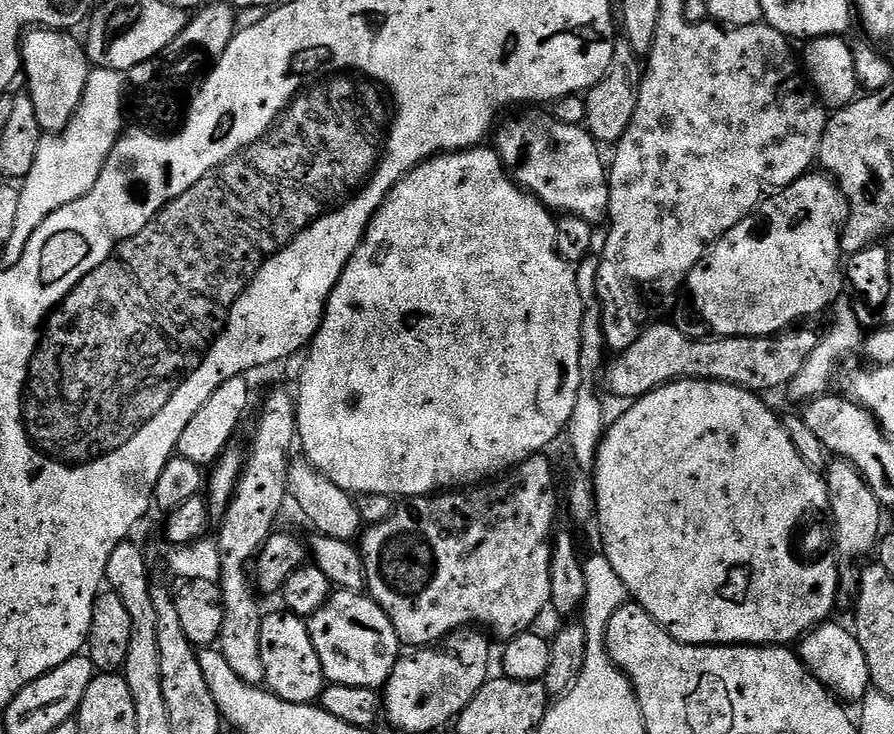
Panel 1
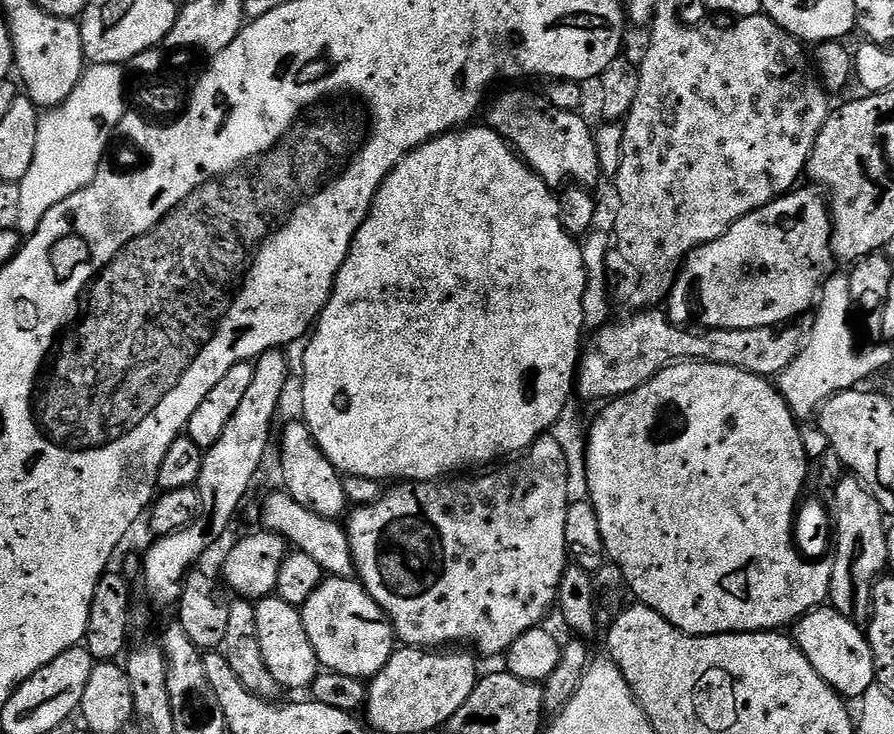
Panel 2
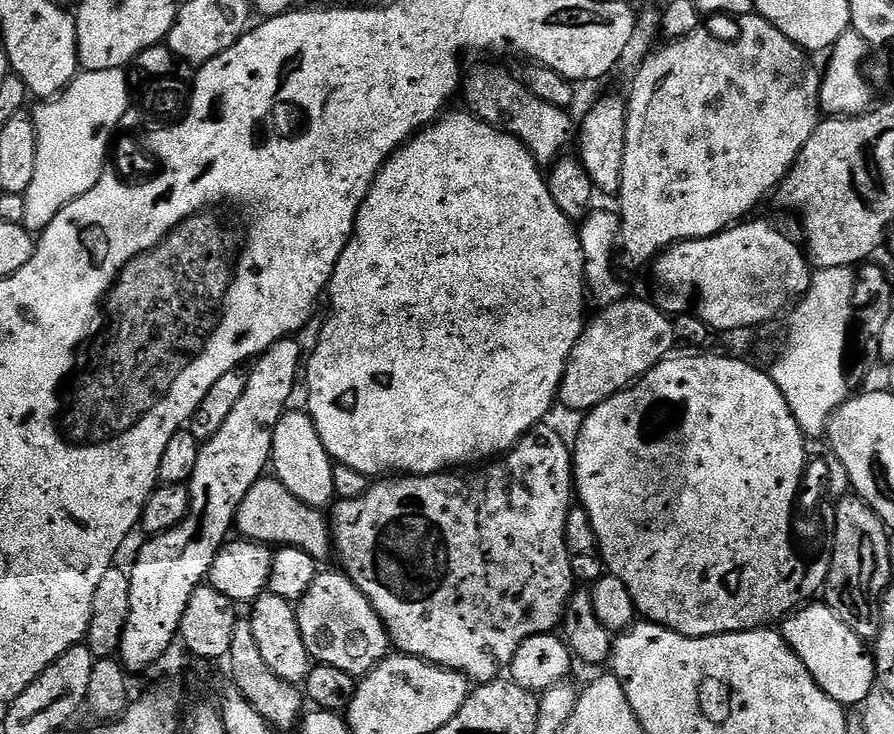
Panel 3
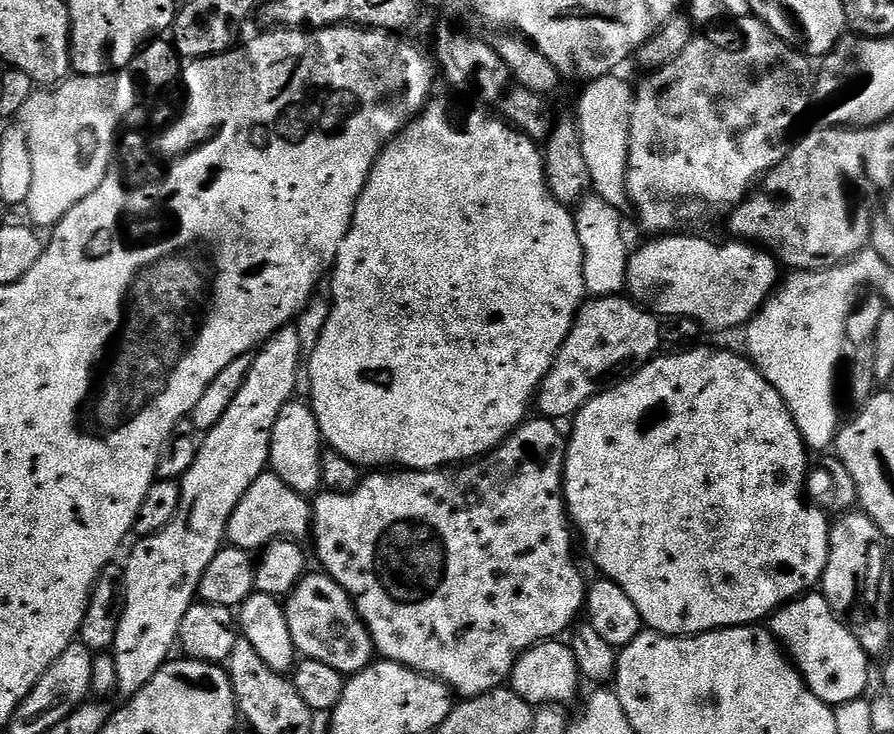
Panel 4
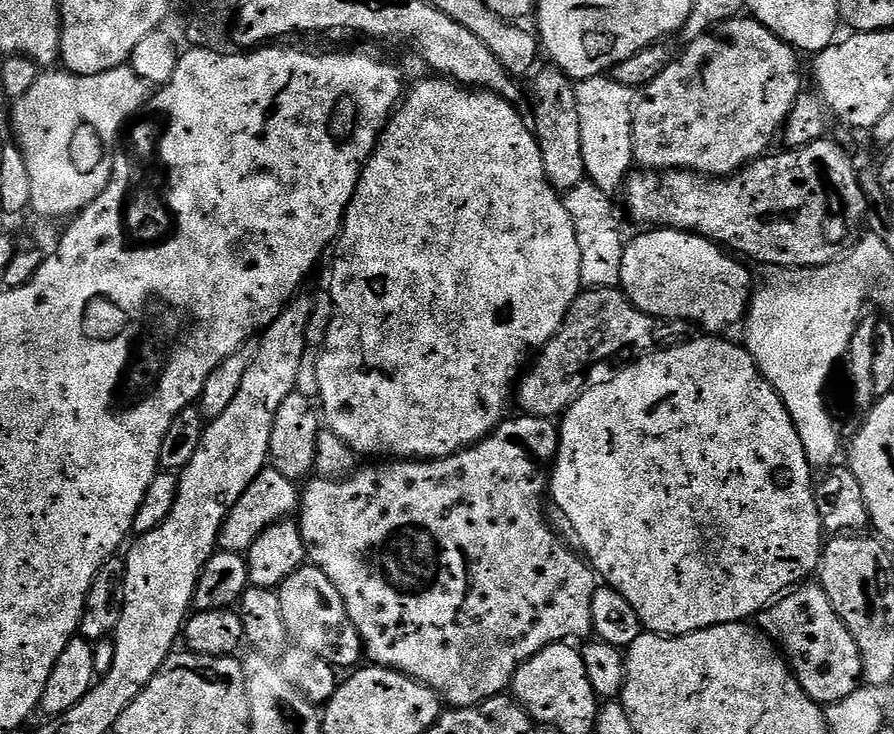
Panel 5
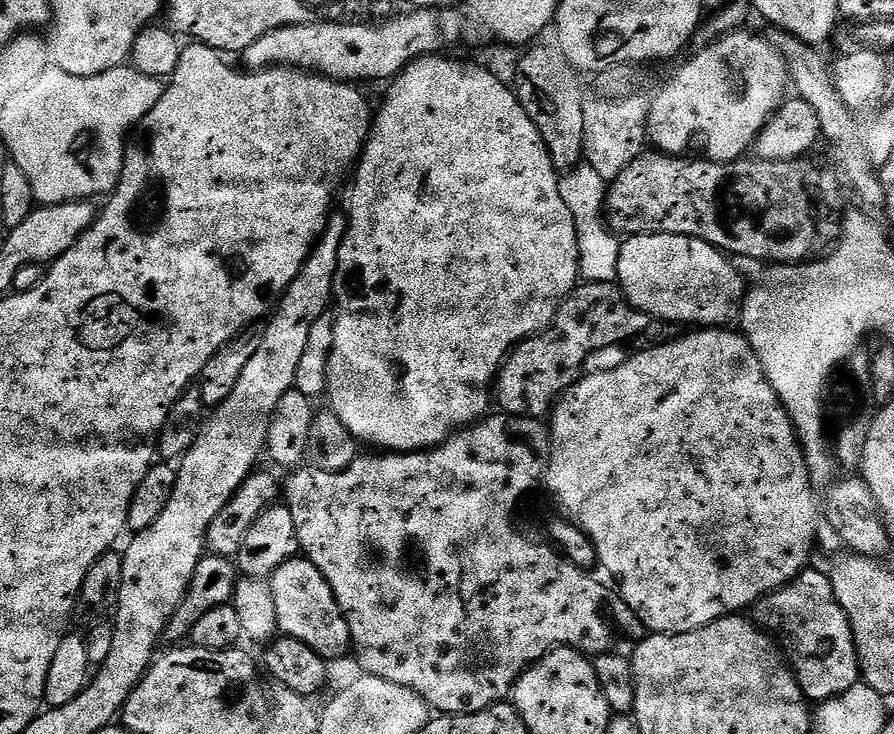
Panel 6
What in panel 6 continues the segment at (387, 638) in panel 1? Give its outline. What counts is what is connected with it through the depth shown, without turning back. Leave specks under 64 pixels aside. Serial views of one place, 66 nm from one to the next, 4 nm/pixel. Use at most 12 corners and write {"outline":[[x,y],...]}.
{"outline":[[307,558],[270,577],[283,635],[323,660],[352,635],[326,578]]}

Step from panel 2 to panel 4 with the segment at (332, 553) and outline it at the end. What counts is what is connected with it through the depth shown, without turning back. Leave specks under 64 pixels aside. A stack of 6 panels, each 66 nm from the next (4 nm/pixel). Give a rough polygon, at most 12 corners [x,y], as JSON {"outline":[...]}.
{"outline":[[275,472],[254,478],[226,540],[256,554],[307,537],[311,503]]}

